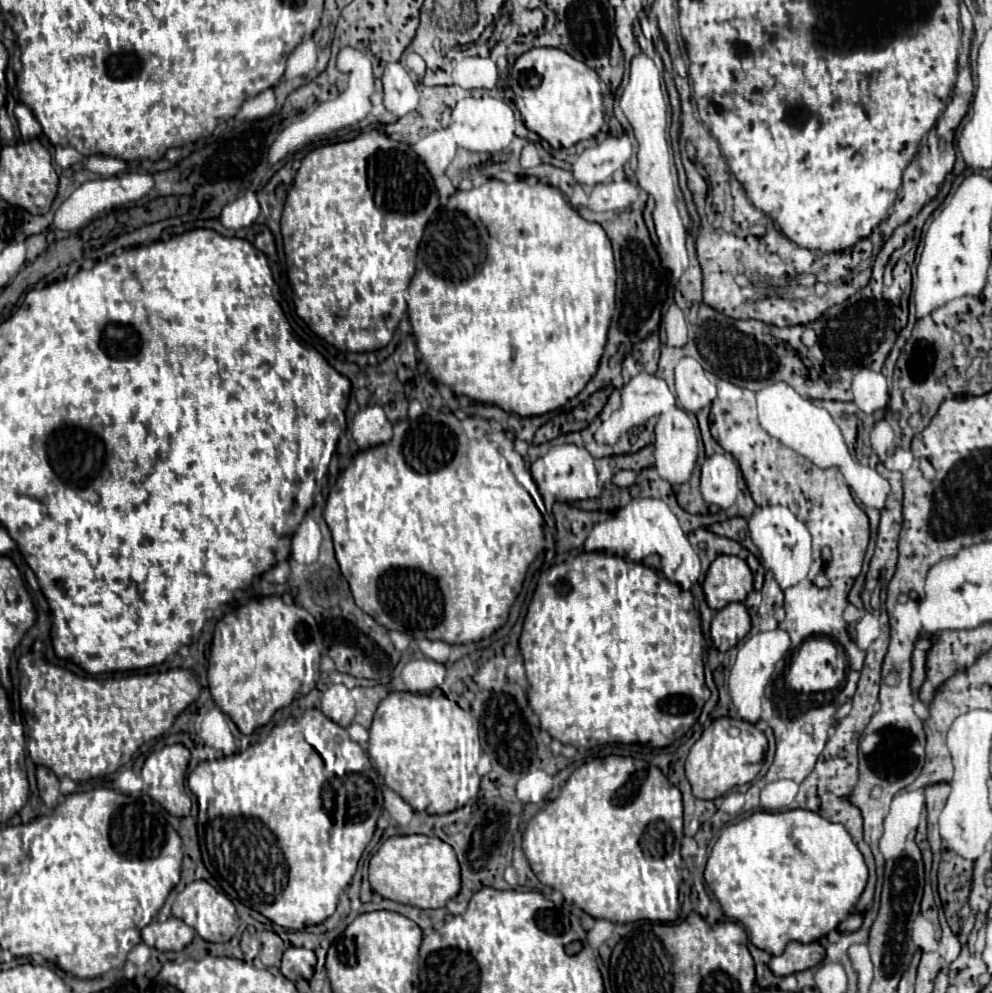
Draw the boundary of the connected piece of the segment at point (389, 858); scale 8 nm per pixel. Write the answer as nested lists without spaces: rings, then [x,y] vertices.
[[[423,834],[389,837],[369,863],[369,883],[385,899],[419,909],[445,907],[461,888],[460,865],[451,845]]]

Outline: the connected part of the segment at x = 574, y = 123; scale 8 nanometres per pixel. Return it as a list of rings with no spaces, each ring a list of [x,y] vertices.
[[[537,47],[525,51],[521,57],[515,59],[515,63],[509,69],[509,85],[515,93],[515,105],[523,117],[523,123],[529,131],[537,133],[541,139],[545,139],[553,149],[569,149],[575,143],[595,137],[605,123],[605,107],[603,105],[604,95],[607,92],[606,84],[599,79],[599,75],[587,67],[583,61],[571,57],[563,49],[557,47]]]

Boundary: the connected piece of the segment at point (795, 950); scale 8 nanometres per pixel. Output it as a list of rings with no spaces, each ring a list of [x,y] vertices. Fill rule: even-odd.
[[[791,941],[785,951],[777,957],[771,957],[769,969],[777,977],[799,973],[819,965],[825,959],[825,949],[819,943],[799,943]]]

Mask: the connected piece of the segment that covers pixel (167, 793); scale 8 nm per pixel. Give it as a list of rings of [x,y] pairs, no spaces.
[[[181,743],[151,753],[143,765],[143,781],[151,799],[175,817],[185,817],[191,811],[191,799],[185,793],[187,765],[189,749]]]

